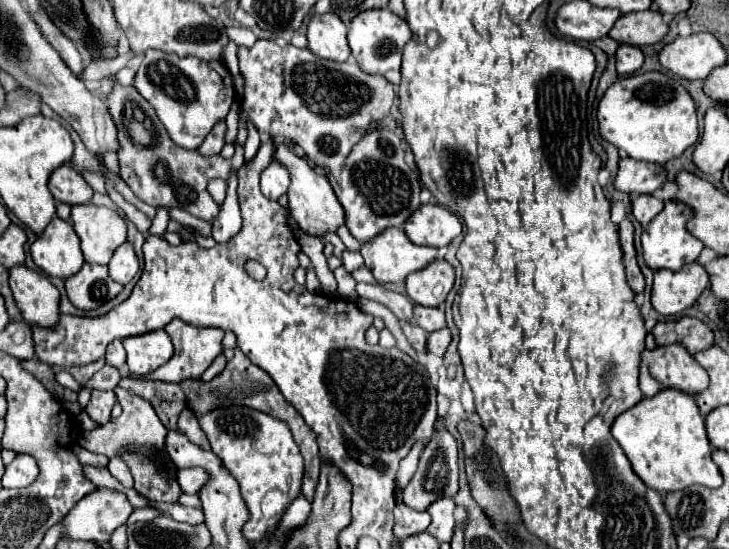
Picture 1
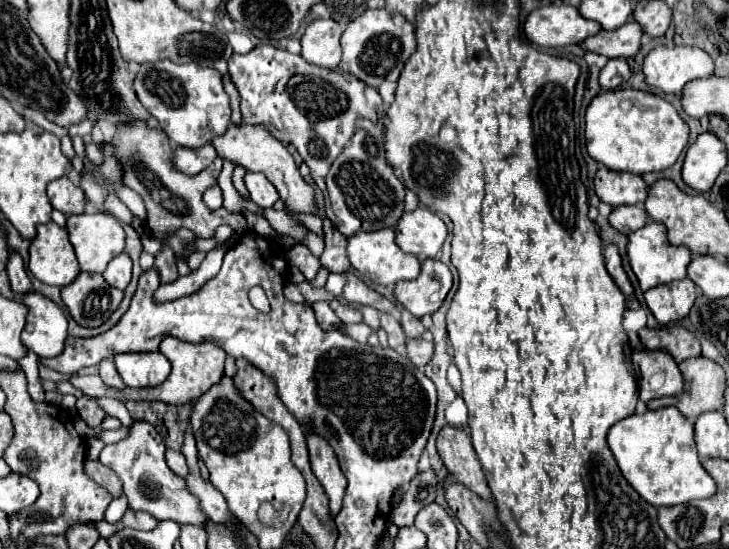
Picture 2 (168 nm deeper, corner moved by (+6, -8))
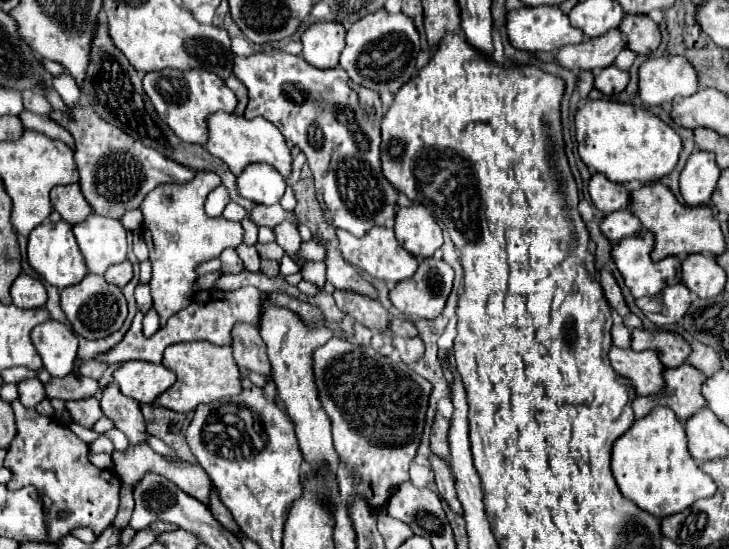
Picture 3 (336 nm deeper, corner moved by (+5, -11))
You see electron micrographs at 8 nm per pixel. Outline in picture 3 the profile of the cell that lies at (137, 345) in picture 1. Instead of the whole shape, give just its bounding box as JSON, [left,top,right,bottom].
[112,360,176,404]

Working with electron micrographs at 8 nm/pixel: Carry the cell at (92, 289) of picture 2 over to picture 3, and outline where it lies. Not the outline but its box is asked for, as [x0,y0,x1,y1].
[60,274,128,340]

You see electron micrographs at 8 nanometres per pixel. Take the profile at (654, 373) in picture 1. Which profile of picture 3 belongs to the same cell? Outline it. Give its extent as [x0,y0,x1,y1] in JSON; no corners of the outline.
[610,346,664,396]

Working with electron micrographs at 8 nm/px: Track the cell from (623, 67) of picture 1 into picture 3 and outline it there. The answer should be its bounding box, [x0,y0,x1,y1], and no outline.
[594,66,628,94]

